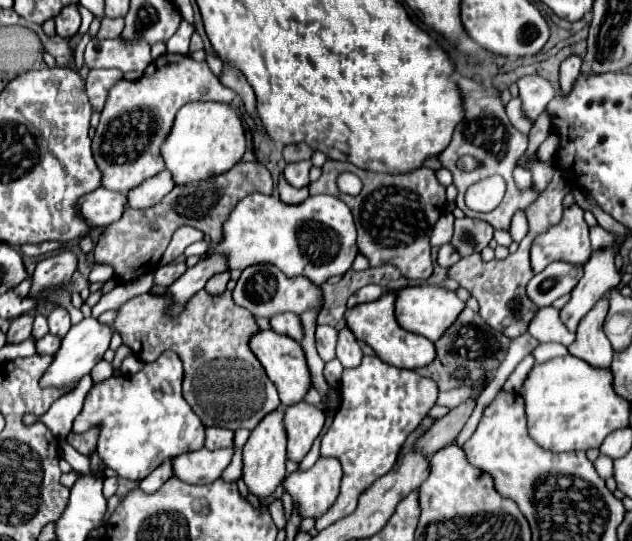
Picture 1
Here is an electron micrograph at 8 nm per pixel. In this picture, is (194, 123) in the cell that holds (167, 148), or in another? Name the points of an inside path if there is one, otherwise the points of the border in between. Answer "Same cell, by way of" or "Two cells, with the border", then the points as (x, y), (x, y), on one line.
Same cell, by way of (191, 134)

